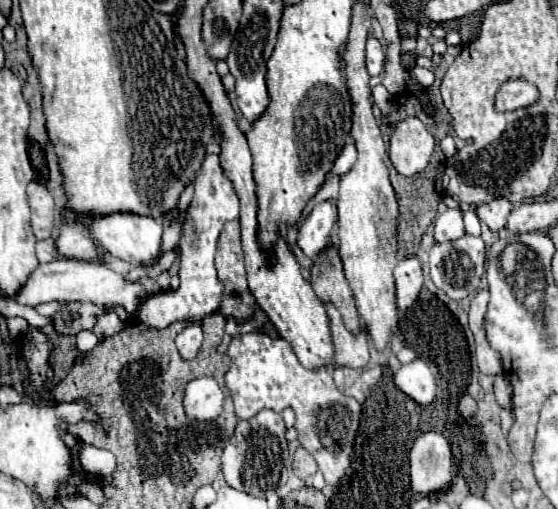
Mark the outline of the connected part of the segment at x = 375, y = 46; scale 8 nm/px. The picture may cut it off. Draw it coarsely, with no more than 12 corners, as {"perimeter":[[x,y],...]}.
{"perimeter":[[370,34],[366,42],[366,70],[378,76],[384,68],[384,48]]}

